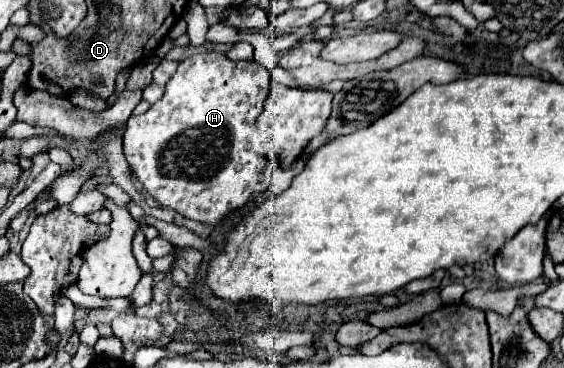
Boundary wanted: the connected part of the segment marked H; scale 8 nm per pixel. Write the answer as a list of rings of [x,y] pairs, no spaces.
[[[221,51],[197,53],[183,59],[177,67],[177,73],[165,85],[163,97],[153,103],[143,115],[129,117],[127,121],[123,155],[135,179],[139,179],[145,191],[159,205],[171,207],[189,219],[211,225],[221,223],[229,213],[253,201],[261,193],[261,183],[263,189],[269,187],[267,169],[271,163],[267,157],[257,155],[251,147],[251,133],[267,101],[269,83],[269,69],[253,59],[233,61]]]

